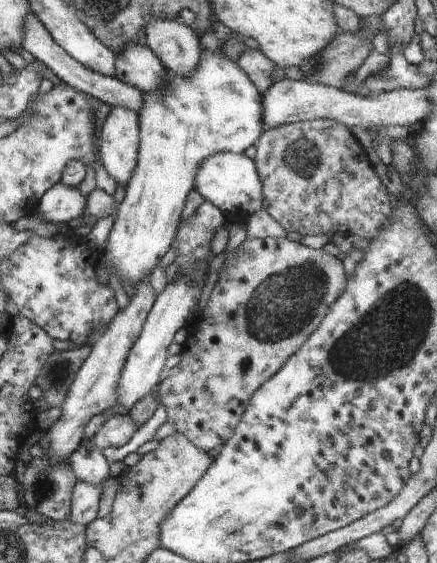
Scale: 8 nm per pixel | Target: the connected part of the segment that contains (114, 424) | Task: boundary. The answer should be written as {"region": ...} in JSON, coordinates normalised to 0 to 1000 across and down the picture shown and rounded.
{"region":[[[252,735],[252,742],[227,760],[227,766],[215,769],[206,783],[227,799],[252,792],[277,794],[304,776],[309,766],[314,766],[314,758],[300,748],[297,737]]]}

